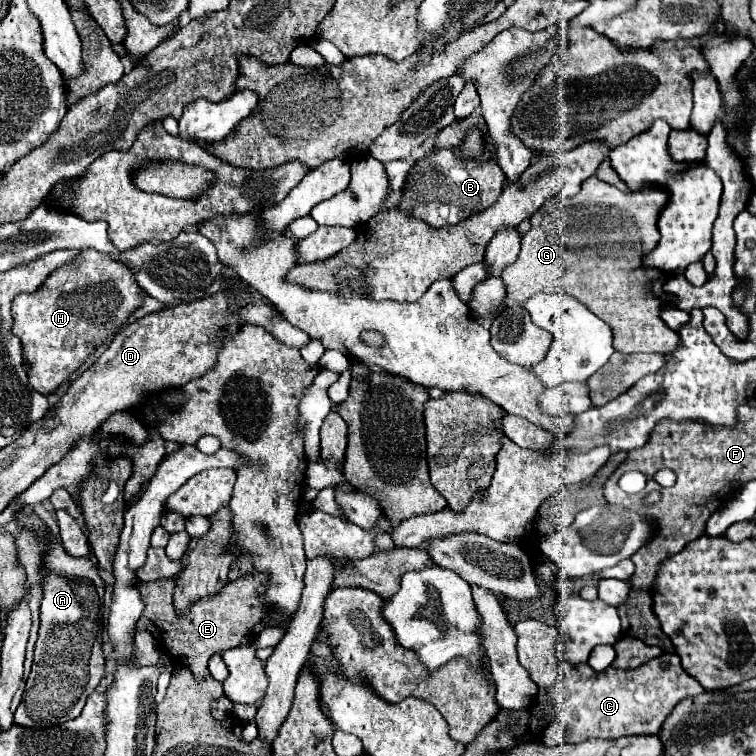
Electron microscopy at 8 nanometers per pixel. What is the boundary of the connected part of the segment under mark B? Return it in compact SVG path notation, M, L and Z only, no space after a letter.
M470 128L470 136L466 136L466 144L462 144L462 152L434 148L408 172L398 210L408 210L412 218L422 220L432 228L444 228L492 206L506 186L506 174L496 160L474 164L470 156L478 156L478 152L482 152L482 132L478 132L478 128Z

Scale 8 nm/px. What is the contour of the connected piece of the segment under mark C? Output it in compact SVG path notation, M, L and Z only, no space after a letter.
M662 654L658 658L652 658L650 662L632 668L632 670L618 670L618 668L606 668L606 672L594 672L590 668L590 664L566 664L560 662L560 678L558 684L554 684L552 690L548 690L550 698L556 702L556 720L544 730L544 744L546 746L558 746L560 742L568 742L568 744L578 744L582 740L590 740L590 738L620 738L620 736L634 736L634 734L658 734L662 728L662 722L666 720L666 716L674 710L676 704L680 704L680 700L688 698L688 696L698 696L704 694L706 690L698 684L698 680L694 680L692 676L688 676L676 654Z

